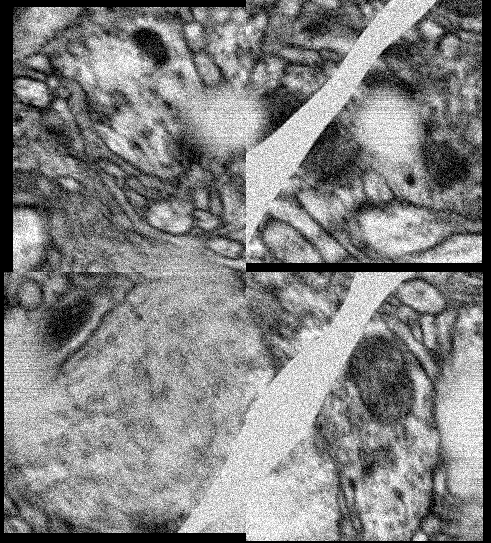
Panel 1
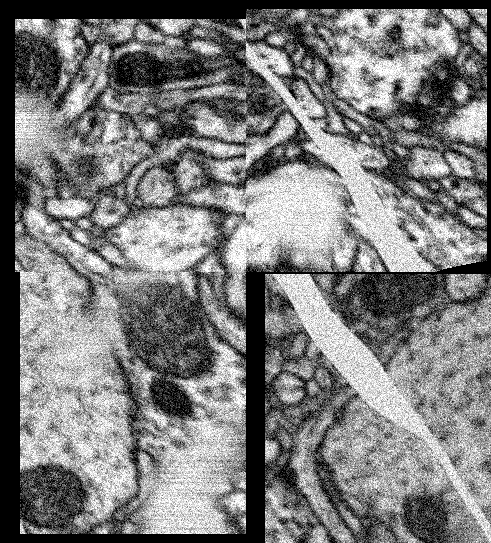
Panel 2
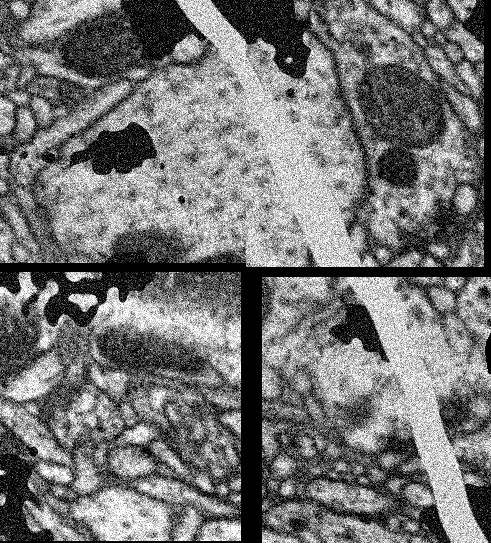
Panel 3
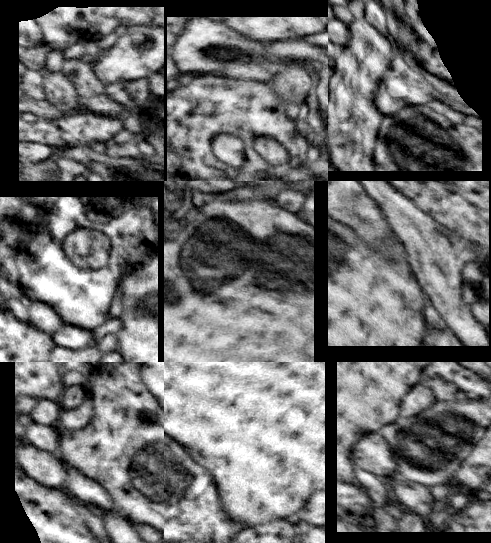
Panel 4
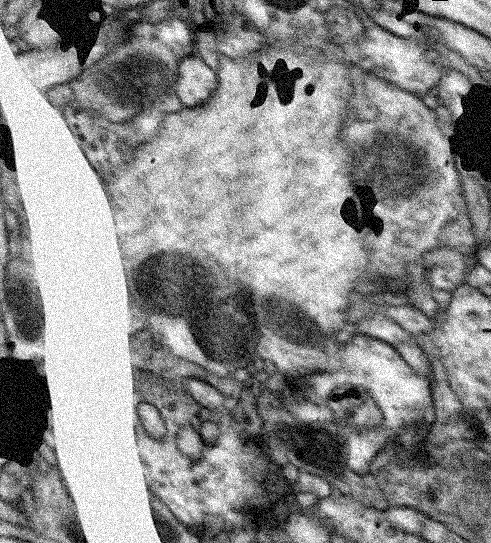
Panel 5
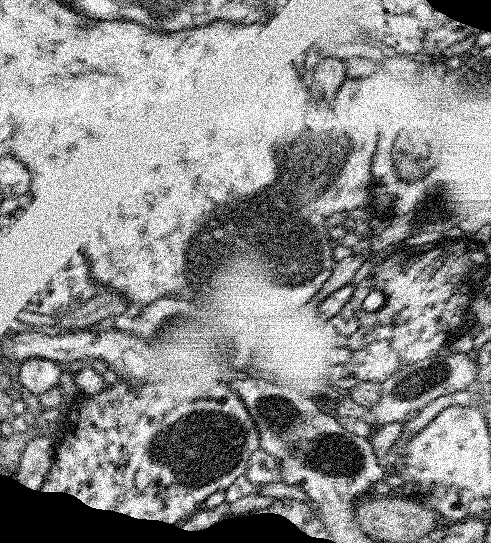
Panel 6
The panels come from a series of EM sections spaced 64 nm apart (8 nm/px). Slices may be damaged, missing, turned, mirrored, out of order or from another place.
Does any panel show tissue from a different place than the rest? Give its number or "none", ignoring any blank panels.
none

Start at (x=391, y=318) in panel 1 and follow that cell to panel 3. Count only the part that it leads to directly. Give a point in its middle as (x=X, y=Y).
(x=473, y=117)

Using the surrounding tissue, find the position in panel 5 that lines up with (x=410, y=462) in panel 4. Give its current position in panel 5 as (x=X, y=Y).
(x=165, y=66)

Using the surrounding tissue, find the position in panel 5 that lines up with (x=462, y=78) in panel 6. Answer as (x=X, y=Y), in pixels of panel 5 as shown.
(x=472, y=457)

